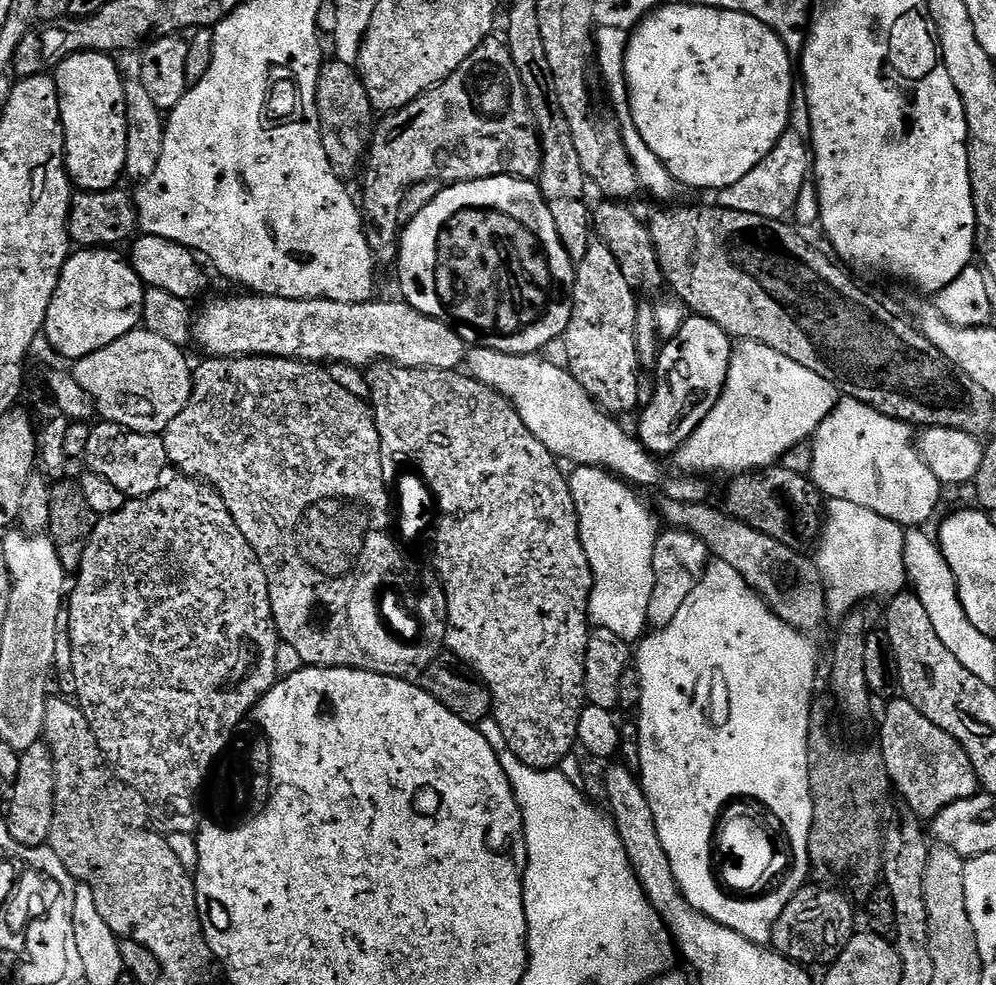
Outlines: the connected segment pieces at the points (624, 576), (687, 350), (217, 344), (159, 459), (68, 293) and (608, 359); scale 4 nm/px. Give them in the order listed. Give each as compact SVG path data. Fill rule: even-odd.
M576 466L568 476L568 485L574 498L578 530L582 550L586 550L586 558L592 567L592 593L588 599L588 619L596 628L610 630L610 634L618 634L618 638L636 642L645 635L649 627L648 611L650 610L650 594L654 594L654 546L658 535L656 520L652 512L640 501L635 487L615 477L602 468Z
M695 314L689 315L685 319L684 325L674 334L674 338L664 340L662 347L659 349L654 371L656 371L656 389L652 392L652 397L643 405L639 413L640 421L634 427L634 435L639 440L640 445L647 452L652 453L657 458L671 457L678 449L684 445L684 436L693 432L700 425L702 418L716 405L718 398L724 392L726 378L730 370L732 361L732 349L734 347L733 337L725 334L722 326L710 322L710 318L702 318Z
M259 294L240 295L244 296L228 296L225 300L216 300L213 304L206 305L195 317L195 343L200 343L201 350L209 357L281 356L287 360L302 360L309 364L353 364L358 369L377 362L387 362L398 364L401 368L436 368L439 372L459 369L466 360L464 339L454 329L403 302L347 304L329 300L287 300Z
M100 422L92 428L83 459L88 460L87 471L98 474L98 478L106 478L106 482L122 490L125 498L139 498L157 492L165 479L164 468L169 467L163 435L130 432L120 424L107 422Z
M111 247L80 248L64 263L50 310L46 310L42 336L69 362L86 358L141 327L146 285L138 278L131 263L116 252L119 251Z
M589 243L586 254L575 265L572 313L562 345L566 367L590 394L594 403L609 414L637 411L640 400L640 355L636 349L637 293L630 286L618 258L602 243Z

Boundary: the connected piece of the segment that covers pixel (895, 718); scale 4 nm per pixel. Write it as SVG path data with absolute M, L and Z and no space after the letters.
M892 698L887 701L887 704L884 721L880 724L878 747L884 753L884 769L888 771L888 779L895 795L897 792L902 799L906 800L905 805L917 819L931 820L954 801L964 801L979 793L979 780L974 772L973 763L952 735L930 722L913 703L906 699Z

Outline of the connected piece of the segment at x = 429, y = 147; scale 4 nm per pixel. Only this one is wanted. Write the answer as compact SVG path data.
M496 39L483 40L478 50L474 50L474 54L470 54L470 58L466 58L466 62L462 62L462 66L458 66L450 78L435 88L429 88L406 107L385 115L381 119L384 121L375 125L366 153L366 167L362 172L364 233L373 260L383 262L397 259L400 203L410 186L427 180L459 182L491 176L516 176L520 180L535 181L539 177L540 135L536 133L526 90L522 90L522 78L518 78L518 70L514 66L514 58L510 58L507 43L503 39Z

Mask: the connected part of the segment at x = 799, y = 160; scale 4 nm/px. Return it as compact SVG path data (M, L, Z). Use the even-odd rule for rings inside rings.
M795 130L784 132L770 152L745 178L728 188L719 189L717 205L739 213L754 214L768 220L783 219L789 215L797 202L803 184L810 174L810 152L807 143Z

